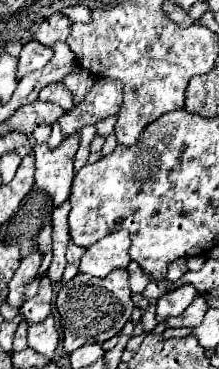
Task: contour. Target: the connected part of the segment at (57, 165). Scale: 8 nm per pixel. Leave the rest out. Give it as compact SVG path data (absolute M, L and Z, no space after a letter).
M80 134L68 136L58 148L50 150L46 144L34 144L36 158L36 186L52 196L54 206L60 206L70 196L74 176L74 156L80 146Z

